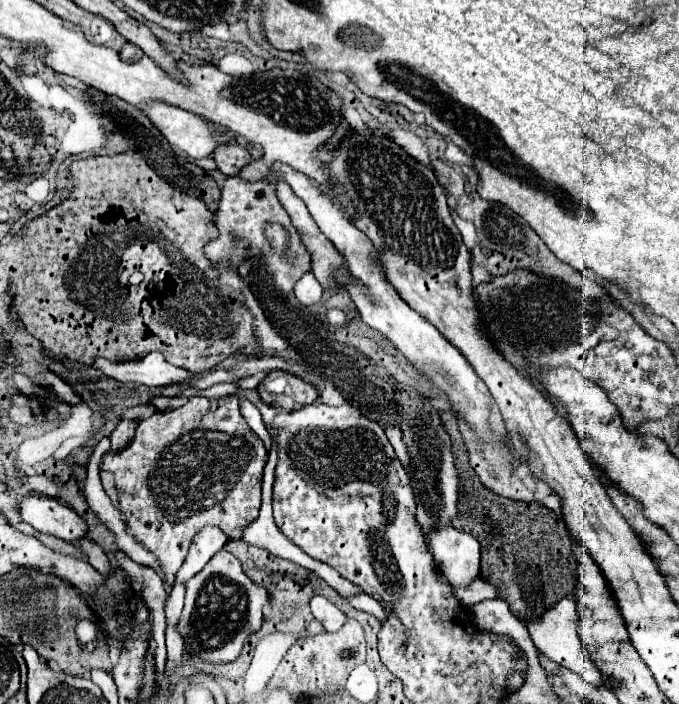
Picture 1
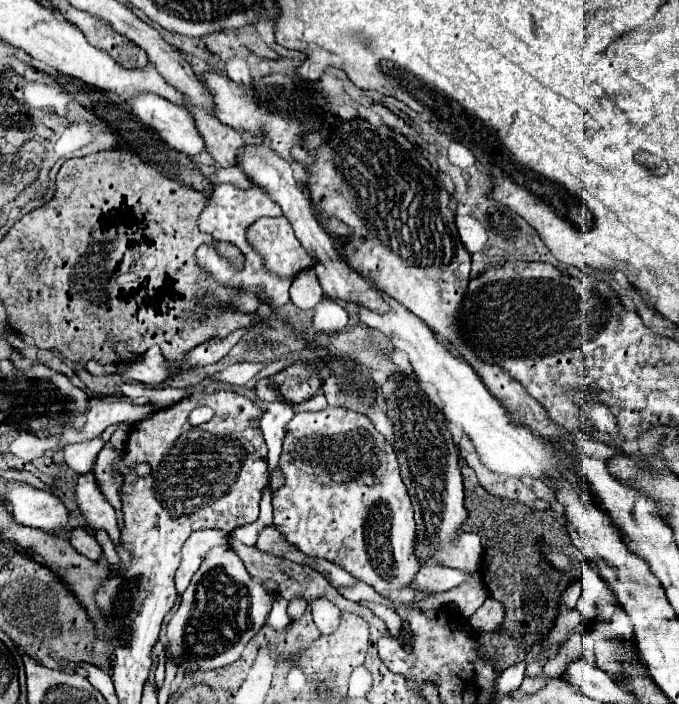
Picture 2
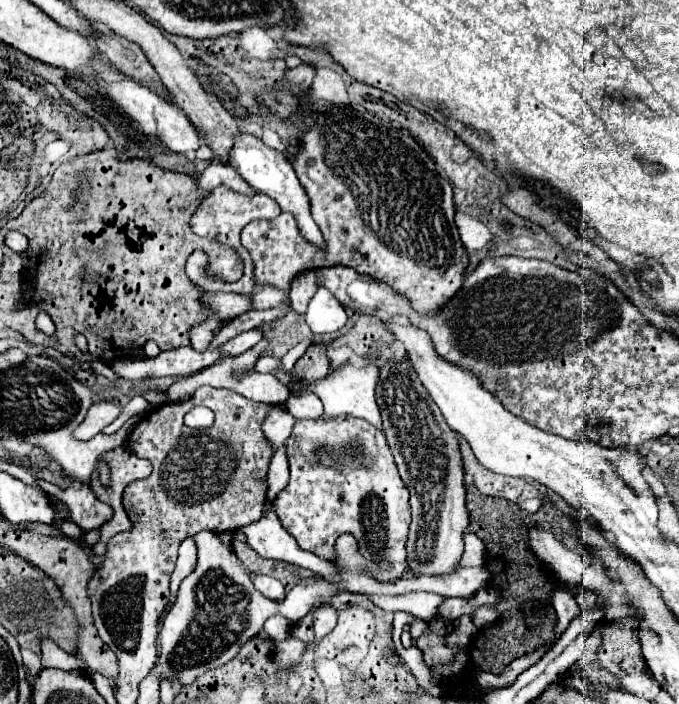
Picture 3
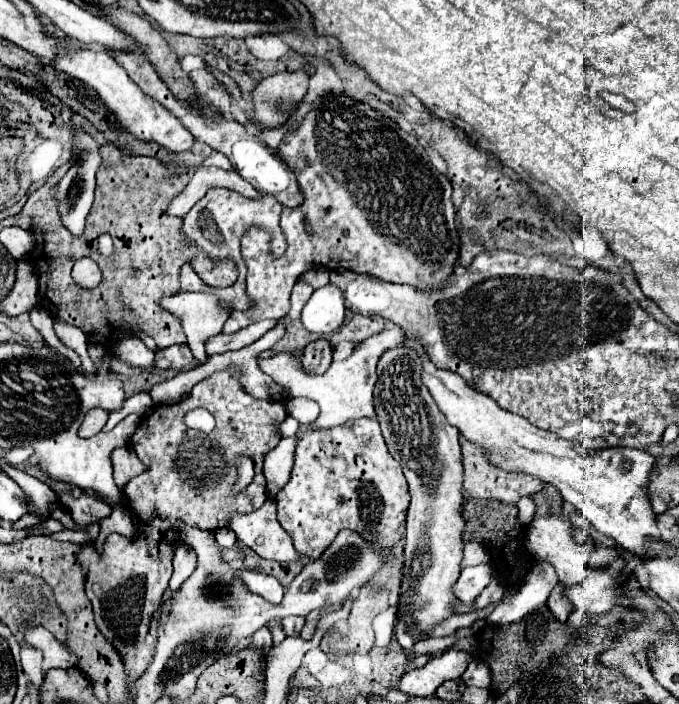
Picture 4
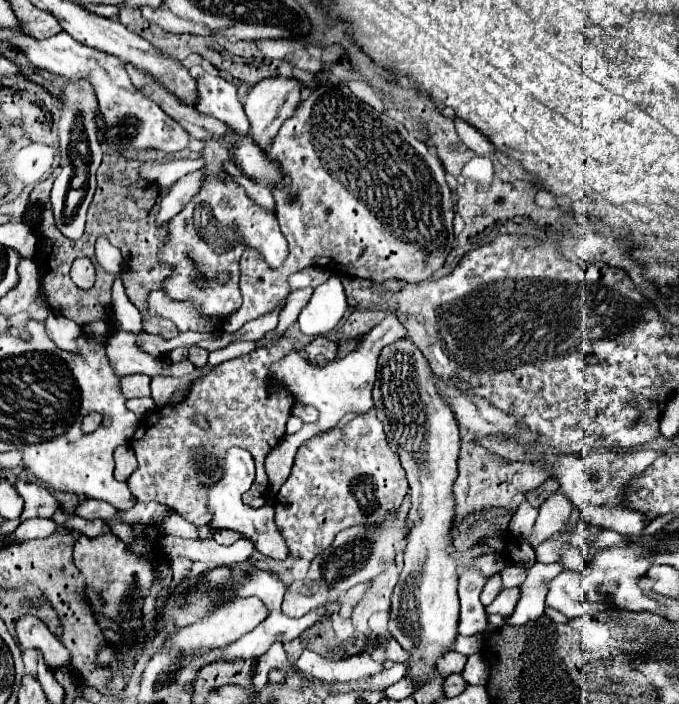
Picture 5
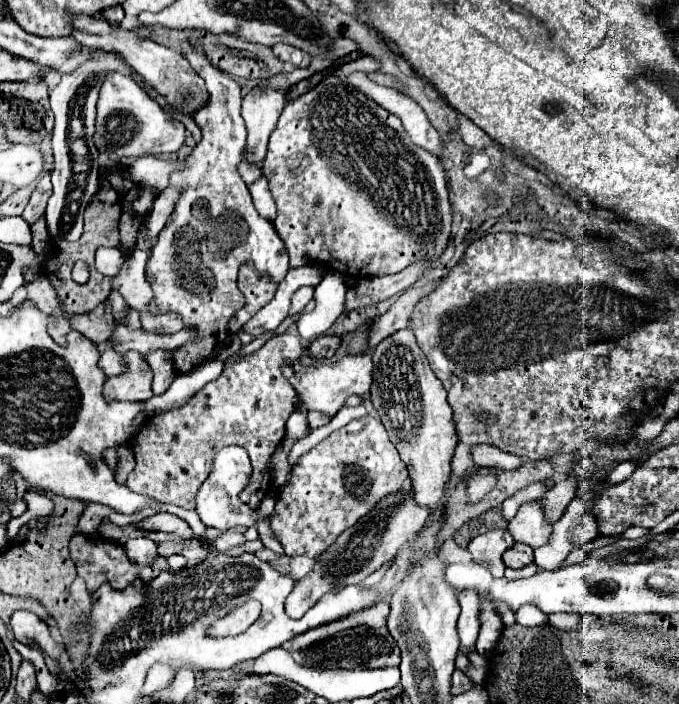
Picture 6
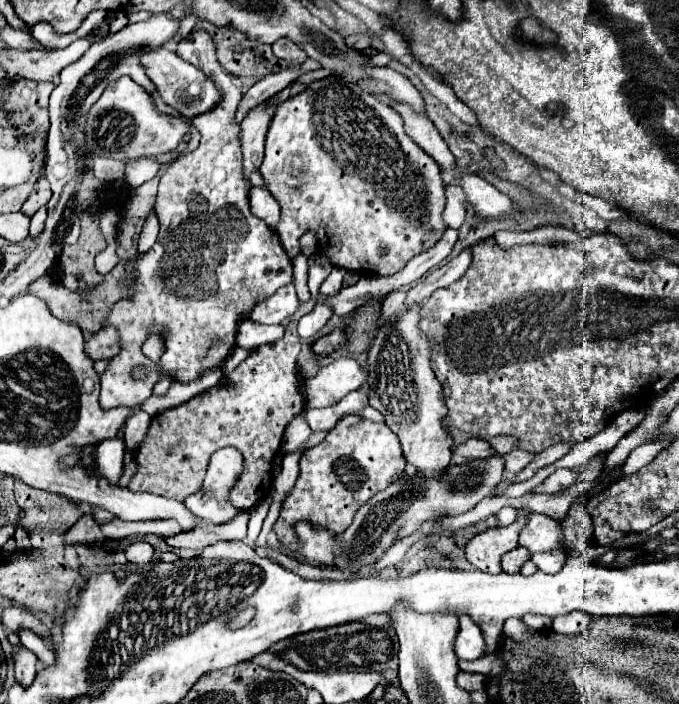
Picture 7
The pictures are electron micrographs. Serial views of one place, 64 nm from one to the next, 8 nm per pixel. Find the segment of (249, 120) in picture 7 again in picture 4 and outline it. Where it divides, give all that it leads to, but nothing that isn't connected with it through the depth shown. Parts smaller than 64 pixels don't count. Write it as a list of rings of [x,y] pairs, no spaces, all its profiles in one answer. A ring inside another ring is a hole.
[[[282,72],[262,80],[262,84],[252,90],[254,120],[262,124],[262,128],[284,126],[302,102],[306,88],[306,72]]]

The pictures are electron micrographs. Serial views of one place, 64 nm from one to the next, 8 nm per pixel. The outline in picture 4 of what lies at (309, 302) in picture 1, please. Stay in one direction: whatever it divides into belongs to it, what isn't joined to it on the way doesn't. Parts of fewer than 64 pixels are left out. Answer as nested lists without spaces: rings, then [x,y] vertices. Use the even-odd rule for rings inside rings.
[[[298,281],[295,283],[290,295],[290,312],[286,314],[286,320],[298,320],[300,318],[300,312],[313,292],[314,289],[305,282]]]

